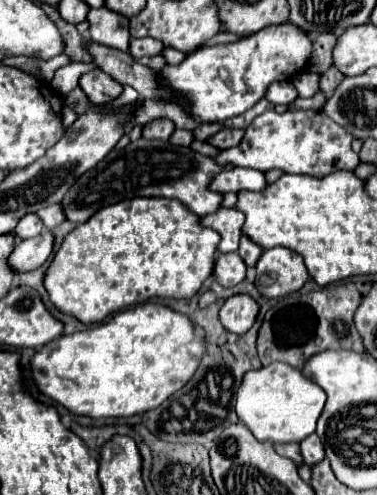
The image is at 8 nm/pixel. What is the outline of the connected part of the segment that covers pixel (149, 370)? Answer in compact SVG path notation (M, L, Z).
M135 305L91 329L49 341L31 361L33 379L41 393L77 415L99 419L145 413L185 387L197 371L205 339L195 329L187 315L167 305Z

